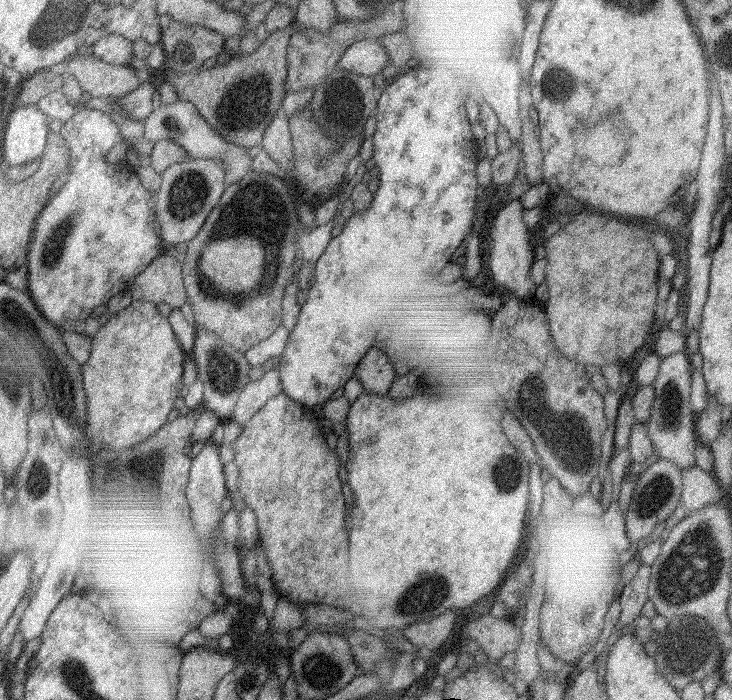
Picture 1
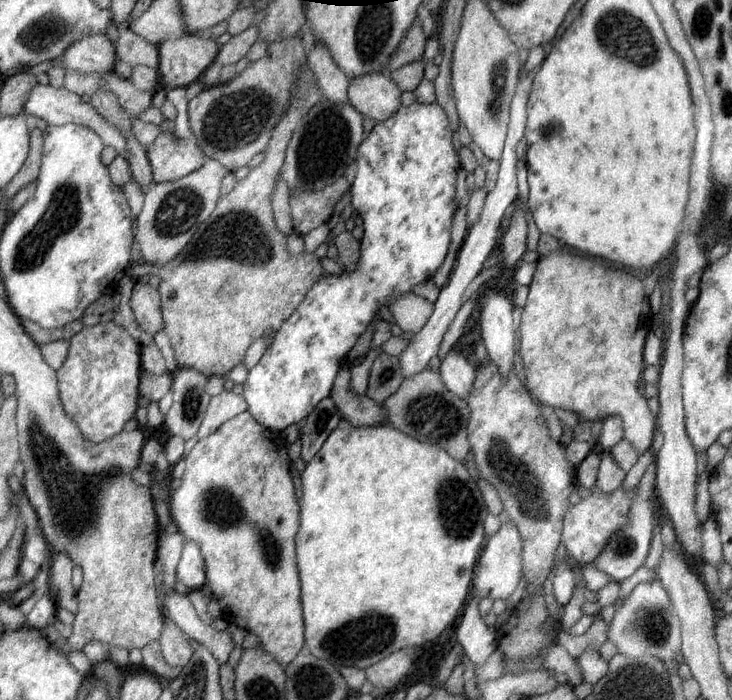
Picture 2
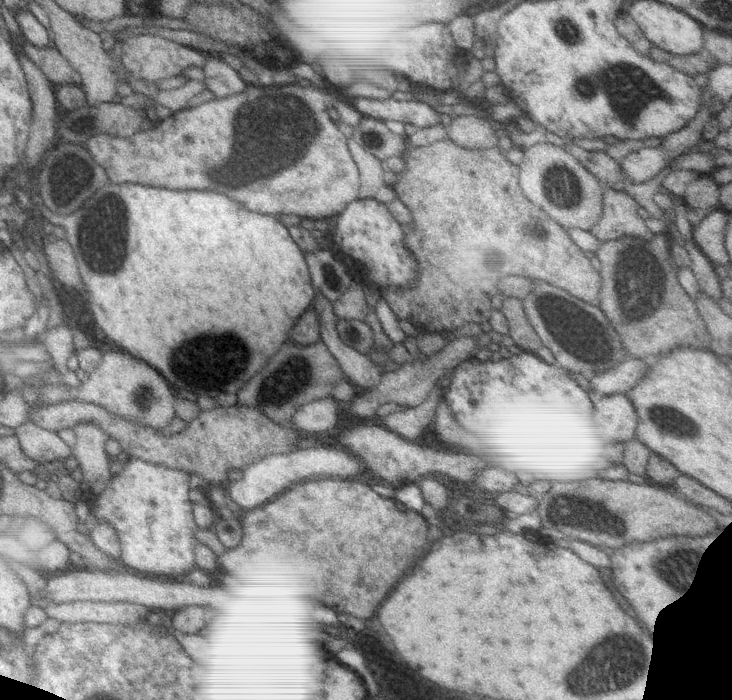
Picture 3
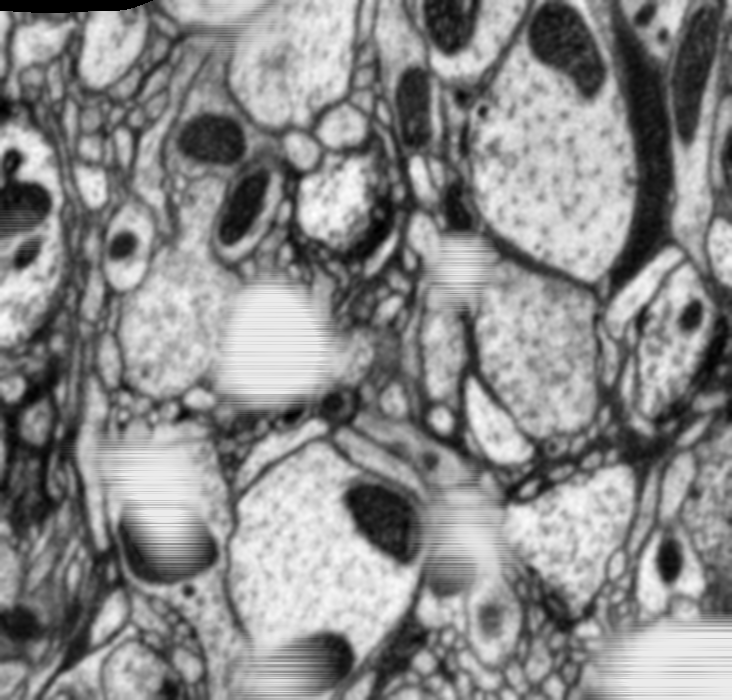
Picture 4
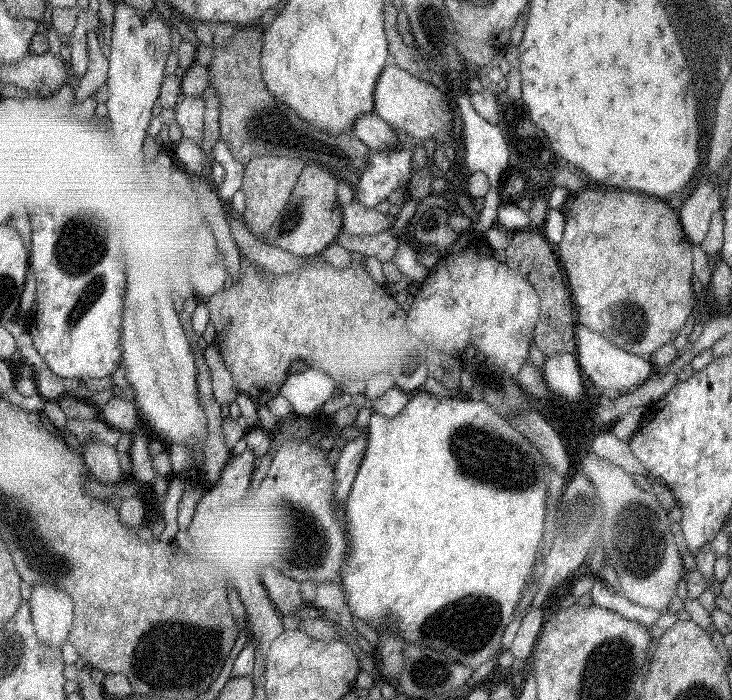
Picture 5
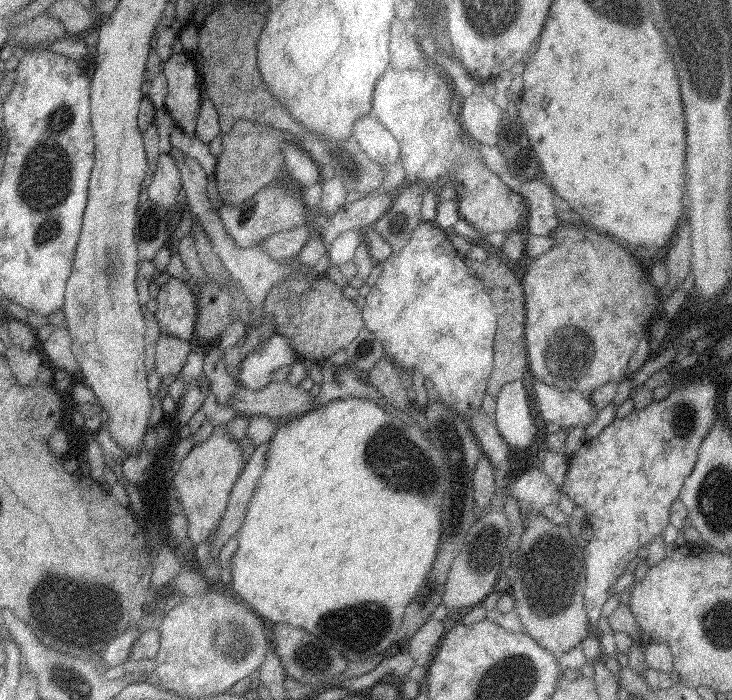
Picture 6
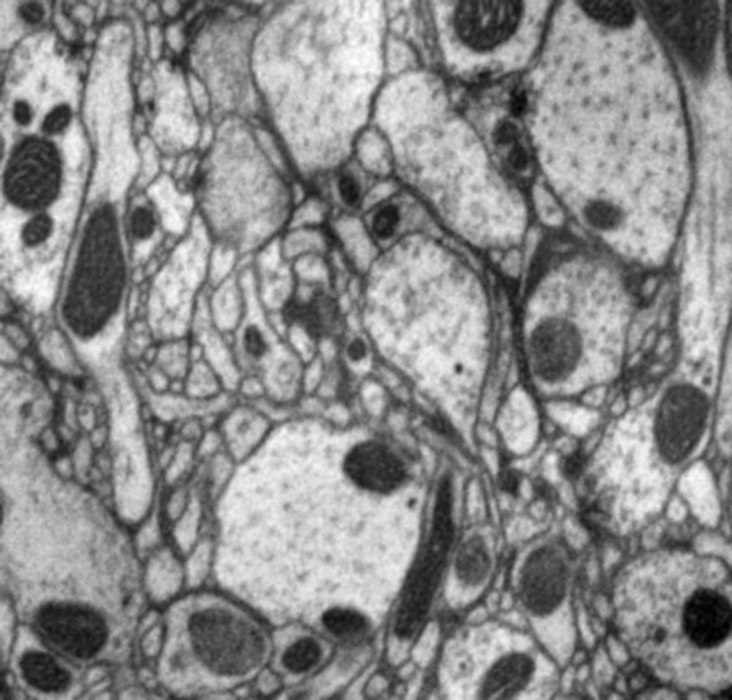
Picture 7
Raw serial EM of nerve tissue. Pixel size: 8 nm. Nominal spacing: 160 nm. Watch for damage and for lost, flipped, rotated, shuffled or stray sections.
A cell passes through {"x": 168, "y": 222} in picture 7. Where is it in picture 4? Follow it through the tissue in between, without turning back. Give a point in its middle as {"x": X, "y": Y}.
{"x": 92, "y": 181}

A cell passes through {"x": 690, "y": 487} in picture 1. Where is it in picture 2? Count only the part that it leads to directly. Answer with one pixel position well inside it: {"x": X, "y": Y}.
{"x": 698, "y": 645}

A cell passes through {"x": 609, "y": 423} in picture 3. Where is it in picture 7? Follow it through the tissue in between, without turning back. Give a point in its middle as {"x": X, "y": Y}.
{"x": 438, "y": 153}

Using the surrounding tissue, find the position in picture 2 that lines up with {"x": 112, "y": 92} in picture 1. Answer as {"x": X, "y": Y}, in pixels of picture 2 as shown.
{"x": 110, "y": 102}

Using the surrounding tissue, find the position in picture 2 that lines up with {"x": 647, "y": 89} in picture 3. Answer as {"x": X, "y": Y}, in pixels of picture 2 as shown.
{"x": 55, "y": 164}

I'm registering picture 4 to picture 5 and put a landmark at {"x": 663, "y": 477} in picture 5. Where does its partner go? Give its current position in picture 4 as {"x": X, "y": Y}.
{"x": 523, "y": 566}

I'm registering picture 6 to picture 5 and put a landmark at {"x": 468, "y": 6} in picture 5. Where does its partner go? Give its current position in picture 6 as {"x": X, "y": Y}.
{"x": 482, "y": 15}

